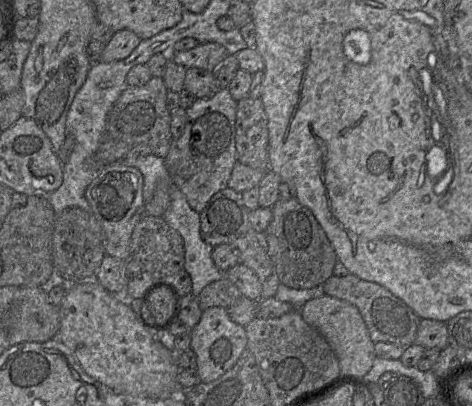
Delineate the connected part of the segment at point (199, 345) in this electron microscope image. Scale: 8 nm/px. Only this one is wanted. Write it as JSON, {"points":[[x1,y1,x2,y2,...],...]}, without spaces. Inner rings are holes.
{"points":[[223,307,204,310,199,322,190,330,190,337,190,349,196,355,196,369,203,383,212,382,230,370,247,349,245,326,232,321,227,308]]}

